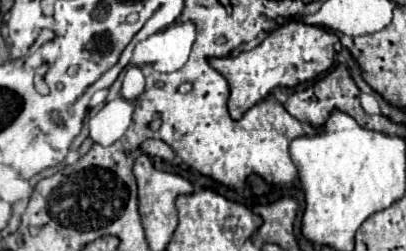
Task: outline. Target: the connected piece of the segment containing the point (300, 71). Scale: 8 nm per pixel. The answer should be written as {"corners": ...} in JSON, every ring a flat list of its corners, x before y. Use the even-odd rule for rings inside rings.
{"corners":[[293,19,271,31,263,39,263,43,259,43,251,51,241,51,237,55,227,55,227,57,213,57,211,67,217,69,231,87,229,95,231,117,241,119,247,109,265,99,277,85,295,87,329,71,335,59,335,43,339,43,335,33]]}

